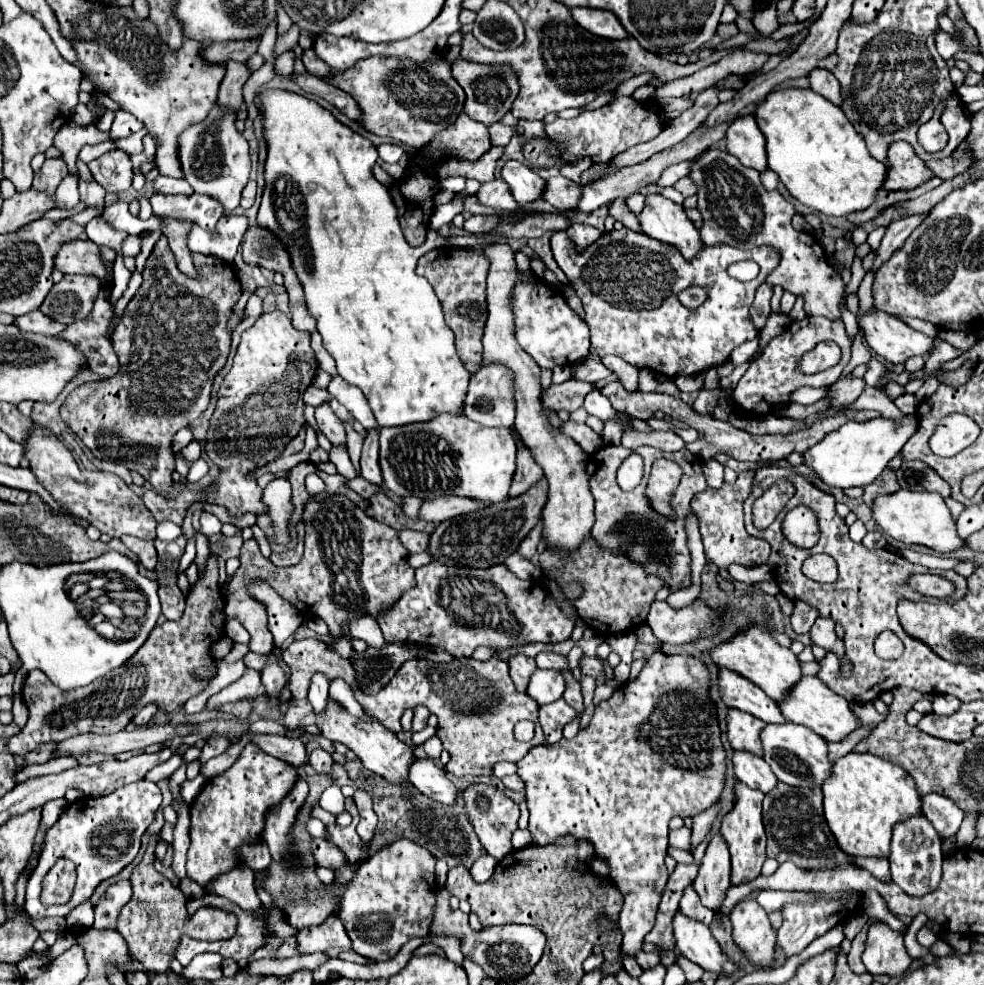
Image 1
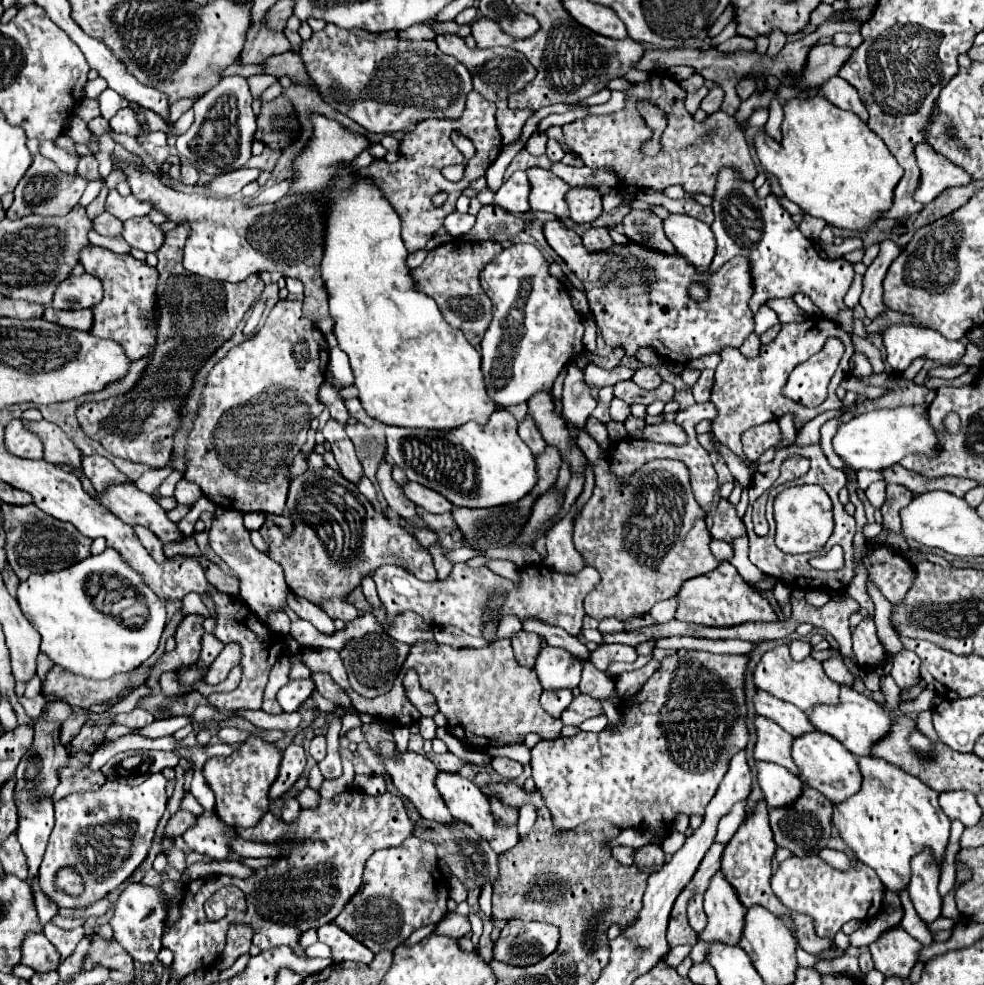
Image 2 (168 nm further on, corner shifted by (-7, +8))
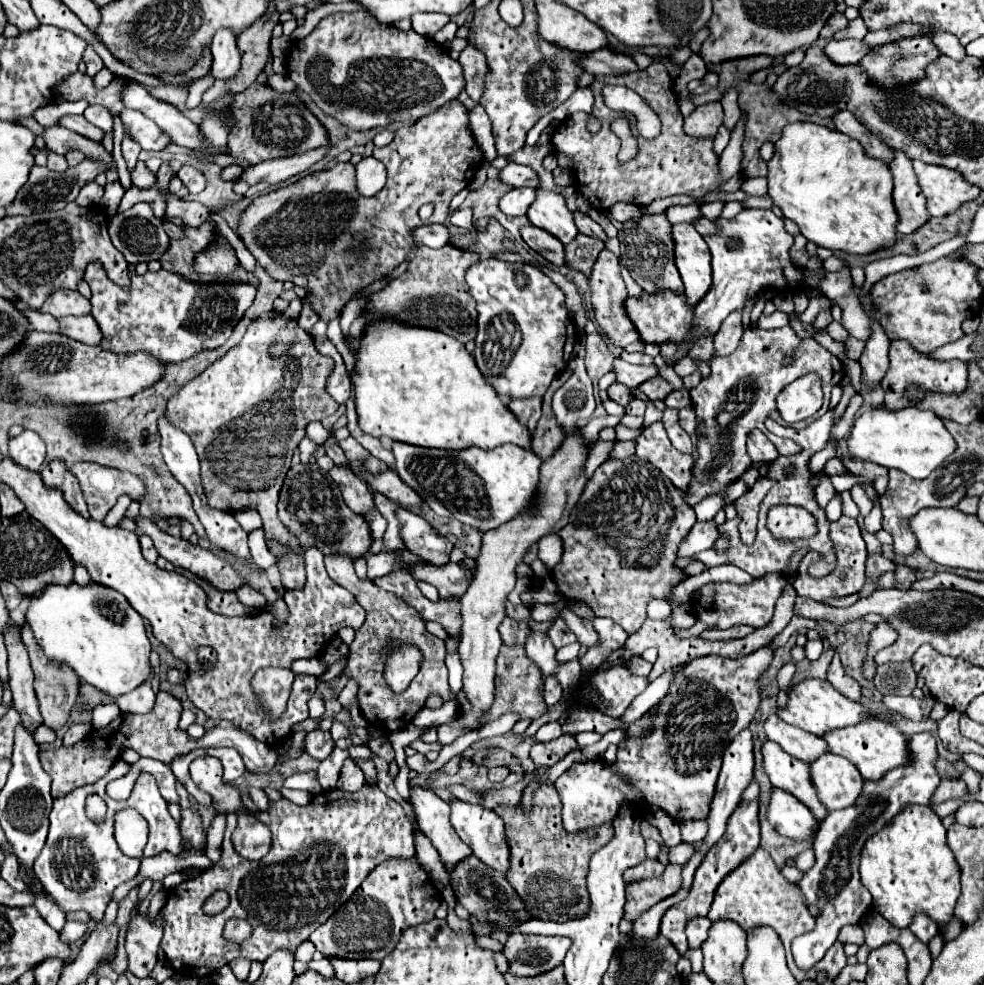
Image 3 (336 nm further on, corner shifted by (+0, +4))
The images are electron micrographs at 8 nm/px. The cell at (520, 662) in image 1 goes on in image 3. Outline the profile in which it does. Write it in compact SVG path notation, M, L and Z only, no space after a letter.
M507 617L501 623L499 633L501 633L503 645L507 645L507 647L523 647L529 633L531 633L531 627L529 627L527 621L515 621L515 619Z

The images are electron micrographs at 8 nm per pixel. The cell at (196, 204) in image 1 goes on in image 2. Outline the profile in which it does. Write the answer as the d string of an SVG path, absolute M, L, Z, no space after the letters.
M238 169L238 171L230 171L226 175L216 177L208 189L212 191L212 195L234 195L238 193L244 185L256 181L260 177L262 169Z

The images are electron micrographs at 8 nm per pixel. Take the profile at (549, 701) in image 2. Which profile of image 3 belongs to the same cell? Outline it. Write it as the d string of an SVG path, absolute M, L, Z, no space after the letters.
M547 679L545 681L545 703L553 707L561 699L561 695L563 695L563 689L559 687L559 683L555 683L555 679Z

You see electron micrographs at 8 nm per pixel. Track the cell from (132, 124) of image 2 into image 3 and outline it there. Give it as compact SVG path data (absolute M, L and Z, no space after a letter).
M89 105L83 115L85 115L85 119L89 123L93 123L95 127L99 127L103 131L111 131L113 129L113 115L107 109L99 107L99 105Z

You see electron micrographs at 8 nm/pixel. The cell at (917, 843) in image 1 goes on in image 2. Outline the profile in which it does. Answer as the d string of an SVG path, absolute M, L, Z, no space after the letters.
M924 851L912 859L912 881L908 895L918 917L928 925L940 917L942 897L938 893L940 869L932 859L930 851Z

